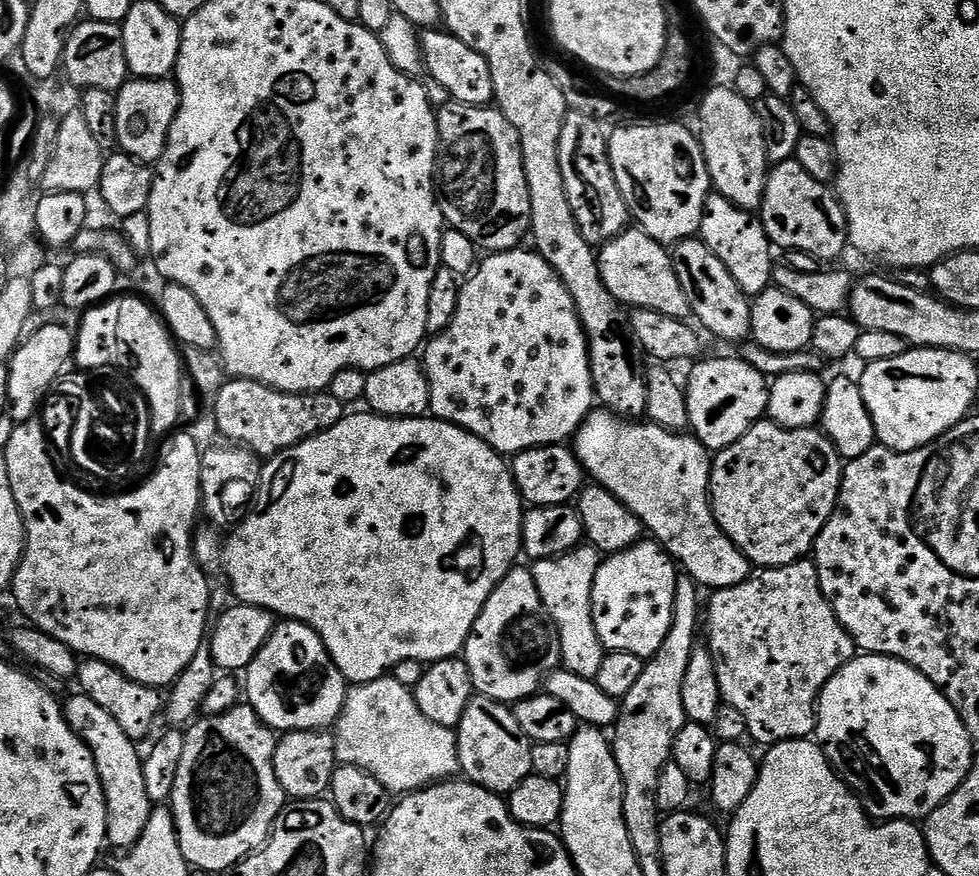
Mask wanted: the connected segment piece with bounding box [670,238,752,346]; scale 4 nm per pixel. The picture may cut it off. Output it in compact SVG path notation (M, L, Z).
M699 238L671 245L670 255L695 323L709 337L712 335L720 340L729 340L732 346L747 341L752 335L750 297L741 290L738 282L734 282L734 274L722 266L722 258L718 258L718 254L714 254L714 250L710 250L710 246L706 246Z

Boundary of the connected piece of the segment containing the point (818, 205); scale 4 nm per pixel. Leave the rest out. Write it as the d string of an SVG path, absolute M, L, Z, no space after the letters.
M796 159L771 165L764 197L758 209L768 239L777 249L805 252L816 260L836 260L849 247L848 223L835 191L825 181L810 178Z

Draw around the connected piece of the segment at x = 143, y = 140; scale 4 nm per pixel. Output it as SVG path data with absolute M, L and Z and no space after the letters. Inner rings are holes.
M129 79L116 93L116 109L118 110L116 141L119 151L149 166L159 164L166 150L170 126L180 109L180 88L176 85L175 79Z

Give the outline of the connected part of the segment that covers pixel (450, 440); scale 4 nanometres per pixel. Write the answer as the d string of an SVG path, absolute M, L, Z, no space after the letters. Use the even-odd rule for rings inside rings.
M363 410L364 412L356 412L345 415L344 419L339 420L330 430L320 432L316 436L312 436L309 440L303 440L301 444L296 444L293 448L287 448L278 453L277 456L271 457L260 469L260 486L256 490L256 499L251 505L250 511L245 515L239 524L235 525L232 537L224 544L224 549L220 552L220 540L215 536L217 533L197 531L194 536L194 547L196 549L196 561L200 563L201 568L211 569L211 564L216 564L220 560L220 564L224 567L224 576L227 587L232 589L232 595L241 604L253 604L259 608L264 608L267 612L275 614L280 618L289 620L297 620L306 626L310 626L322 638L322 642L326 646L326 650L330 654L330 658L338 666L338 670L343 674L349 685L368 684L372 680L379 680L382 676L387 676L392 669L398 666L398 662L406 662L407 660L418 660L421 662L435 662L438 660L450 660L459 657L464 651L464 643L468 641L470 630L474 626L474 622L478 618L478 614L482 610L482 606L486 606L486 598L490 598L490 594L494 590L494 586L498 586L498 582L502 582L502 578L506 578L506 574L511 568L517 567L518 561L522 556L522 518L526 511L526 505L520 499L520 491L512 477L512 469L509 461L505 459L501 453L493 450L486 442L482 442L474 434L470 434L464 428L459 428L453 424L448 424L444 420L435 418L417 418L415 420L394 420L390 416L378 416L371 410Z

